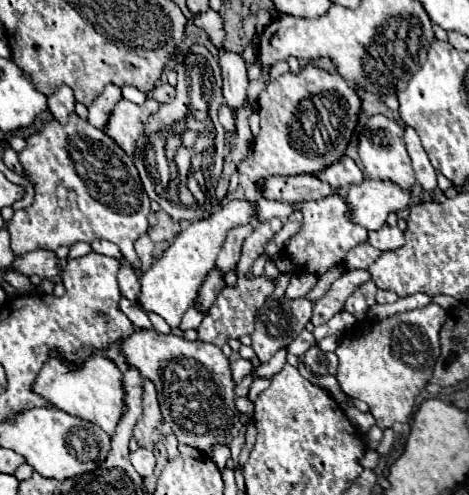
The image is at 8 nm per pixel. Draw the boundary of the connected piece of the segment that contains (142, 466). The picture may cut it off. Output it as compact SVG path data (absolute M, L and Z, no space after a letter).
M137 448L135 452L131 452L131 464L145 478L145 476L151 476L155 470L155 456L145 448Z

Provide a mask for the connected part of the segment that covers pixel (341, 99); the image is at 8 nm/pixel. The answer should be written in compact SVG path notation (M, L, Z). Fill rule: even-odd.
M313 66L301 68L297 76L281 74L259 96L261 132L253 144L253 152L237 166L253 182L269 176L315 174L337 162L355 130L361 100L355 86L343 82L339 74L317 70Z

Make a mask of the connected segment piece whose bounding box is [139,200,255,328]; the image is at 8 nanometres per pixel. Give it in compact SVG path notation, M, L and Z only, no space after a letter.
M233 200L219 208L215 214L211 214L205 220L193 222L187 230L183 230L173 244L165 250L165 254L151 266L143 278L141 278L141 294L139 304L145 312L159 314L171 328L177 328L181 324L183 314L187 308L195 302L197 292L207 276L207 272L215 266L217 254L223 246L223 240L227 236L227 230L231 230L237 224L247 224L255 218L255 210L251 202L247 200Z

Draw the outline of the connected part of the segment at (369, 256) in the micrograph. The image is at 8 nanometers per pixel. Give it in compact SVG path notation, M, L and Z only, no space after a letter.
M363 243L356 246L347 254L347 270L365 270L369 268L381 255L379 250L375 250L370 244Z

